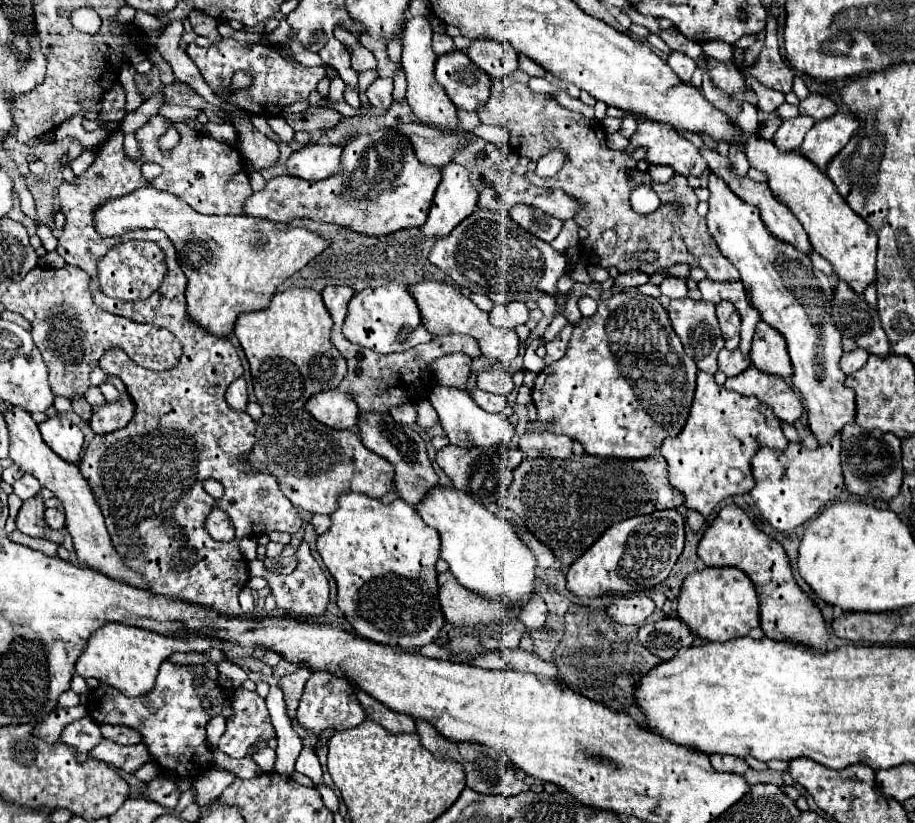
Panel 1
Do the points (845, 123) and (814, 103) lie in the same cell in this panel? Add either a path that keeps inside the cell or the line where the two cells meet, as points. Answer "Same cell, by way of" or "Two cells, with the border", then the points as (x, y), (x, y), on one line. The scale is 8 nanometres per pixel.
Two cells, with the border (816, 121), (829, 119), (831, 116), (833, 116), (833, 114), (836, 114), (839, 110)

